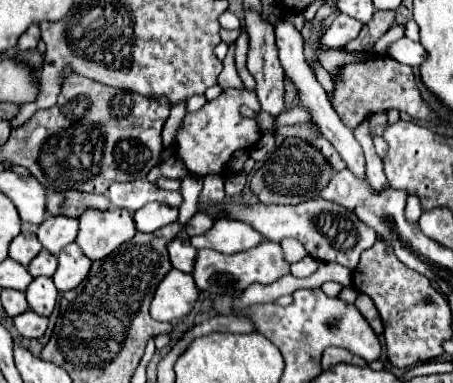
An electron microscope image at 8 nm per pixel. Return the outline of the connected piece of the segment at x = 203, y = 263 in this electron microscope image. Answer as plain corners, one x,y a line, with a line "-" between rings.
263,240
257,248
251,248
247,252
239,252
239,254
221,254
215,250
199,250
197,258
195,258
193,278
195,278
195,284
199,290
211,292
211,294
239,294
253,282
271,284
287,272
289,272
289,264
283,260
281,246
275,242

